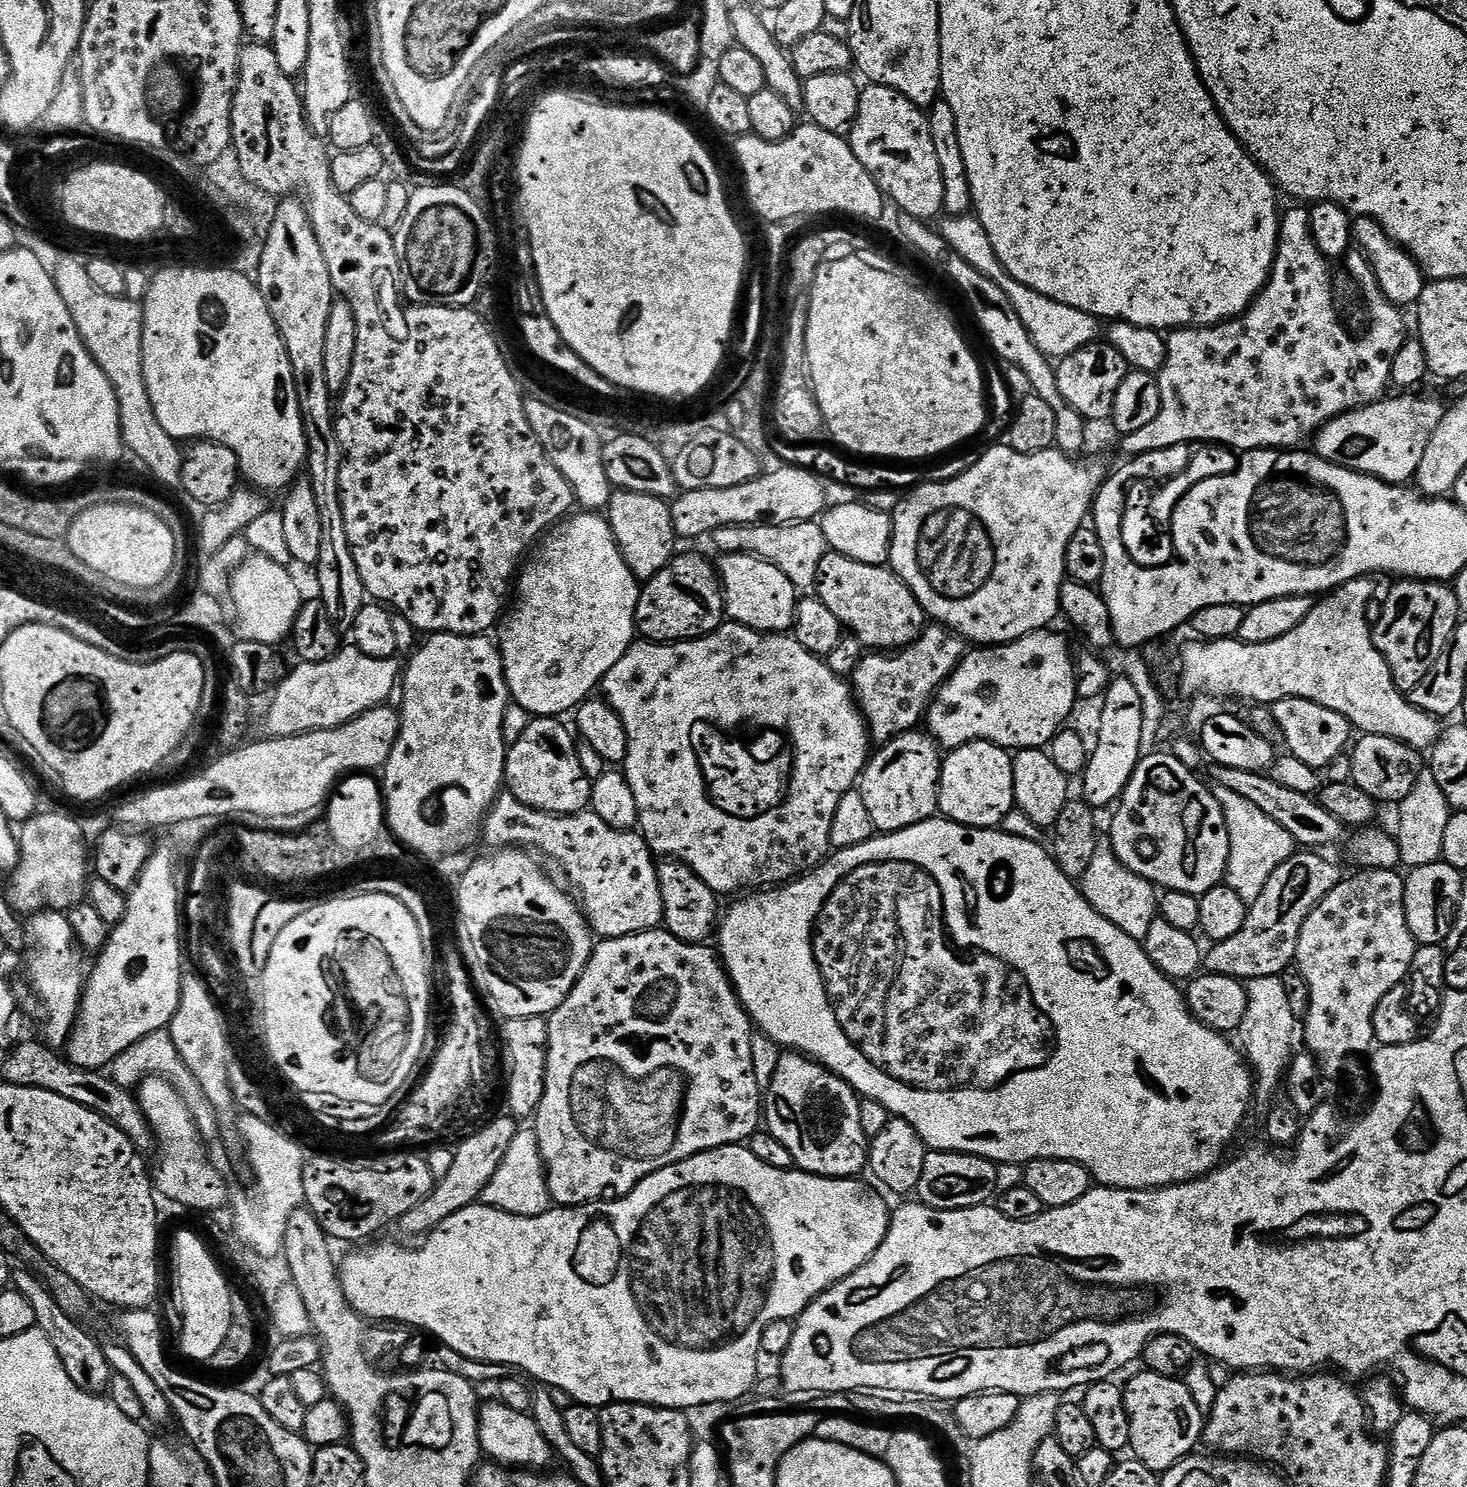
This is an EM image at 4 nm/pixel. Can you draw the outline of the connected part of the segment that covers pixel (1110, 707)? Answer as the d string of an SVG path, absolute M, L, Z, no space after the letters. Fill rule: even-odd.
M1126 676L1113 677L1101 703L1098 736L1089 753L1088 764L1082 773L1081 797L1093 809L1119 799L1140 760L1142 742L1142 703L1137 689Z

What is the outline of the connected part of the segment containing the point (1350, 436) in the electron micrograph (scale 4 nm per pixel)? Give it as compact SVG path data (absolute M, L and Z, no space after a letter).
M1389 395L1370 406L1342 414L1324 425L1314 437L1316 455L1326 462L1385 480L1388 484L1407 485L1422 463L1430 434L1434 434L1434 430L1438 430L1438 422L1442 422L1446 404L1443 399L1435 400L1432 396L1396 395L1400 396Z

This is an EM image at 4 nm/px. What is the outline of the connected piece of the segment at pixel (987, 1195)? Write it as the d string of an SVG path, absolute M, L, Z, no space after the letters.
M932 1150L929 1151L922 1166L922 1178L918 1178L915 1195L919 1203L938 1210L983 1208L997 1195L996 1183L999 1182L1000 1176L996 1171L998 1171L997 1165L981 1156L971 1156L965 1152Z

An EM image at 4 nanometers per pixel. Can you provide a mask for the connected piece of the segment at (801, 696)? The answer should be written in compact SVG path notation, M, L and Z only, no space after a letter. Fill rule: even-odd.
M725 622L710 634L699 636L696 640L678 640L671 644L661 644L654 640L637 639L628 647L626 654L622 654L622 658L618 658L618 662L611 668L610 674L604 676L602 696L618 714L618 718L622 718L622 726L626 726L628 753L624 759L622 771L630 782L630 791L633 792L634 803L638 806L638 831L645 842L648 843L648 848L653 854L660 858L679 860L680 863L690 866L690 870L694 870L694 874L698 874L698 878L702 878L702 882L706 882L706 886L710 886L710 890L714 890L717 894L740 891L740 893L743 893L745 890L767 890L773 886L779 886L788 883L790 880L795 880L797 876L805 876L807 872L811 872L813 868L819 868L824 863L832 848L830 822L834 822L834 810L838 810L838 802L842 802L842 794L846 794L850 789L857 787L860 773L863 772L864 765L870 759L868 723L864 720L863 714L860 713L860 707L856 704L852 685L845 677L839 676L830 670L827 659L810 654L810 650L806 650L806 646L799 644L795 635L778 632L759 632L753 628L747 628L744 624Z

